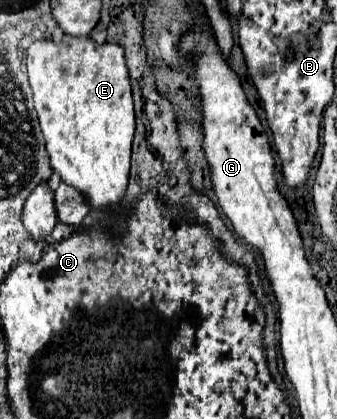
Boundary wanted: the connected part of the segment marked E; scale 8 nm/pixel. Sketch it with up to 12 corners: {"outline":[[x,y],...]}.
{"outline":[[39,38],[27,68],[53,170],[93,208],[127,190],[123,46]]}

